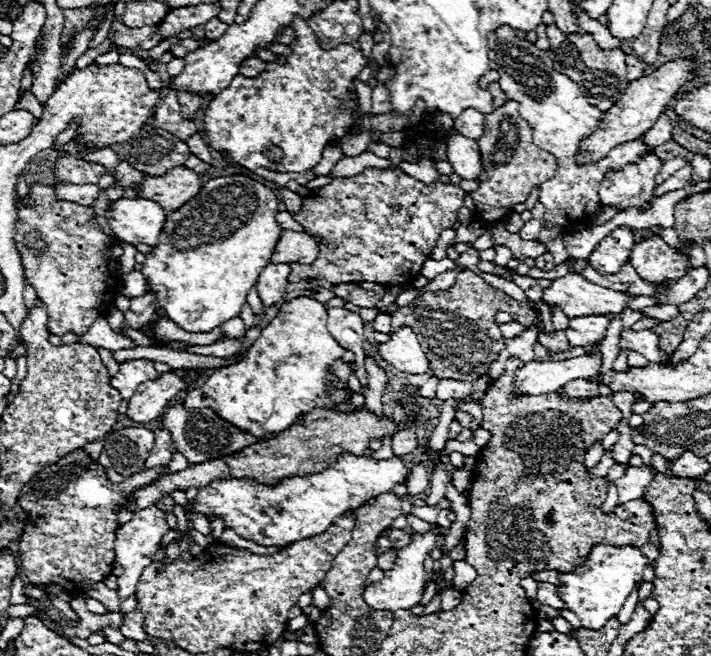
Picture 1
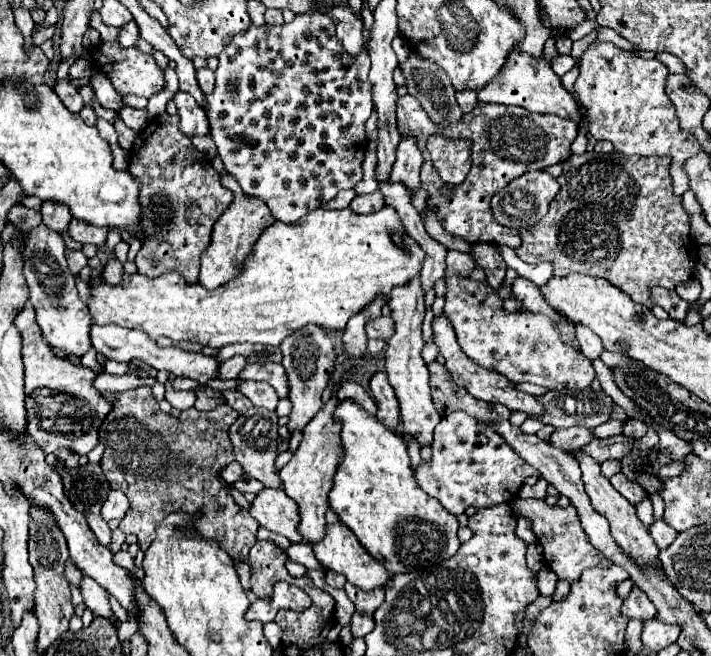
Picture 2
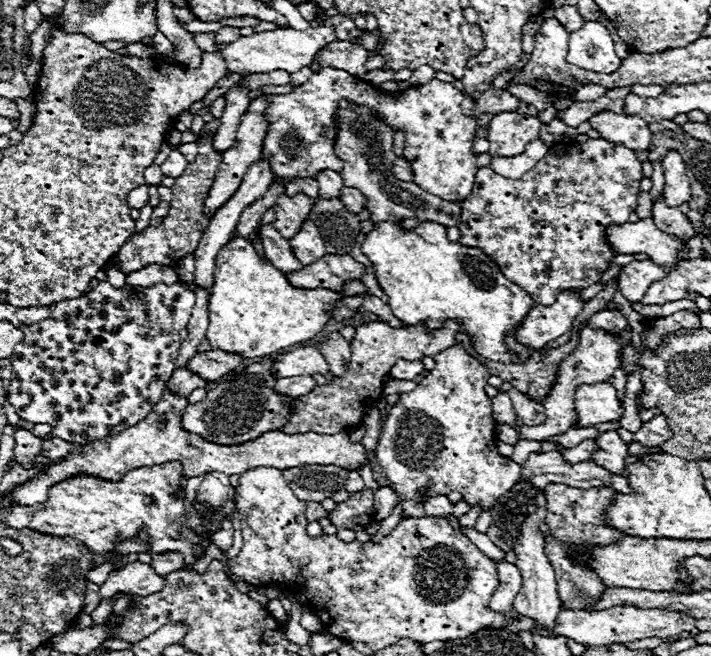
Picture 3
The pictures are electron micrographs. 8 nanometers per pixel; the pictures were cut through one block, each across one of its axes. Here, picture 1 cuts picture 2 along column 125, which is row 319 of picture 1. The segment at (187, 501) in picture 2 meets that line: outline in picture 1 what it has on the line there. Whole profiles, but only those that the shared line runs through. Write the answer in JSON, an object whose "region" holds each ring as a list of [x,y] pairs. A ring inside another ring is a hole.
{"region":[[[464,270],[457,275],[452,288],[426,292],[414,298],[408,306],[394,312],[392,330],[400,326],[410,326],[418,336],[428,338],[420,340],[420,344],[426,352],[426,358],[430,360],[430,368],[436,370],[434,376],[470,382],[482,376],[488,370],[488,366],[498,358],[500,350],[506,346],[500,334],[500,326],[494,320],[496,310],[512,312],[512,316],[516,316],[516,322],[524,324],[526,328],[534,320],[534,310],[528,304],[510,298],[502,290],[486,284],[478,274]],[[444,322],[452,324],[446,326]]]}

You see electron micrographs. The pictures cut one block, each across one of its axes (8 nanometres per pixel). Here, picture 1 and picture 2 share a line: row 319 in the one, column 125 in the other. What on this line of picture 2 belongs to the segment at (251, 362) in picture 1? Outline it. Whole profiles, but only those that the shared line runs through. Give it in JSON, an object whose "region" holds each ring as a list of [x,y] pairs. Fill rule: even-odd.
{"region":[[[384,206],[374,214],[354,214],[350,208],[316,208],[290,224],[276,220],[258,238],[254,250],[248,264],[244,264],[244,272],[236,280],[224,284],[224,288],[216,290],[206,290],[200,284],[188,286],[178,272],[166,272],[158,278],[146,278],[138,272],[132,276],[124,274],[122,284],[118,286],[108,286],[104,282],[102,286],[92,288],[92,300],[88,304],[92,320],[96,324],[118,324],[144,330],[152,340],[166,336],[174,342],[188,340],[212,348],[222,348],[234,342],[280,346],[284,338],[306,324],[316,324],[324,330],[344,330],[346,322],[374,302],[378,294],[388,302],[392,288],[406,286],[420,274],[424,262],[424,250],[412,240],[398,218],[398,212],[390,206]],[[394,234],[402,238],[402,246],[394,242]]]}

